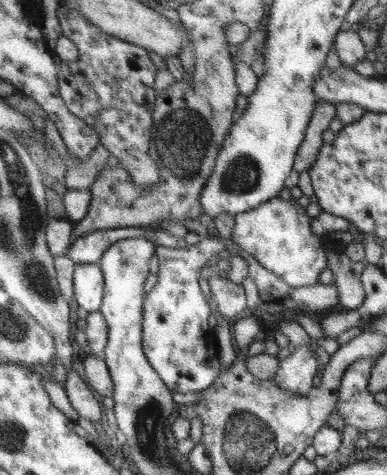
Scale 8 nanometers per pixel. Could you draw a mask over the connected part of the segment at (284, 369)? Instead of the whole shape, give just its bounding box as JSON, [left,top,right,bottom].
[272,339,320,395]

